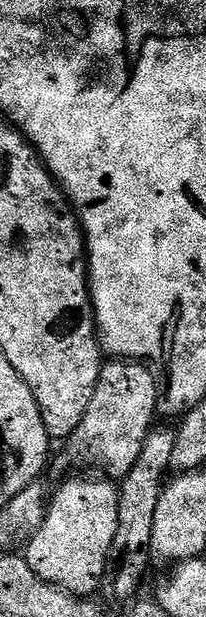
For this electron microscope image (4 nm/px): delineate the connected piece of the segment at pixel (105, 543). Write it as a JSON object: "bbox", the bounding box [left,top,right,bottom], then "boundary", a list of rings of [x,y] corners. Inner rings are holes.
{"bbox":[25,477,119,598],"boundary":[[[99,477],[71,478],[53,490],[41,528],[37,528],[26,543],[28,546],[25,557],[29,568],[33,568],[33,572],[37,572],[43,582],[59,586],[66,594],[75,594],[79,598],[94,595],[94,590],[96,593],[102,587],[109,548],[113,548],[113,536],[117,536],[119,491],[114,481]]]}

